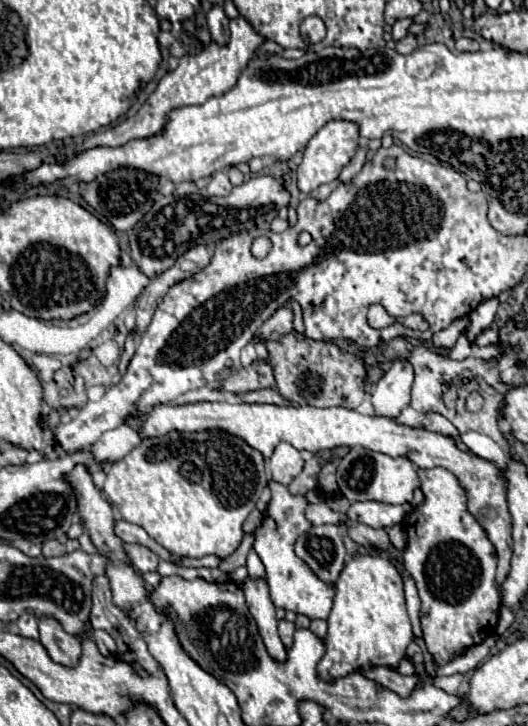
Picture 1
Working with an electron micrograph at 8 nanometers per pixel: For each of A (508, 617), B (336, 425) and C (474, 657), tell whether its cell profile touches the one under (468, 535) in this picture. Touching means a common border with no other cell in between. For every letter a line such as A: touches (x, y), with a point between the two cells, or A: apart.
A: touches (497, 620)
B: touches (472, 516)
C: touches (466, 650)

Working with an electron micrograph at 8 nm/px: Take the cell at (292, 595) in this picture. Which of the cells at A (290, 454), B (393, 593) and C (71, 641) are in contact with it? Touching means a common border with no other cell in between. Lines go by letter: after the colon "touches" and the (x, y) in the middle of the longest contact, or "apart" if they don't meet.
A: touches (278, 482)
B: touches (332, 602)
C: apart

